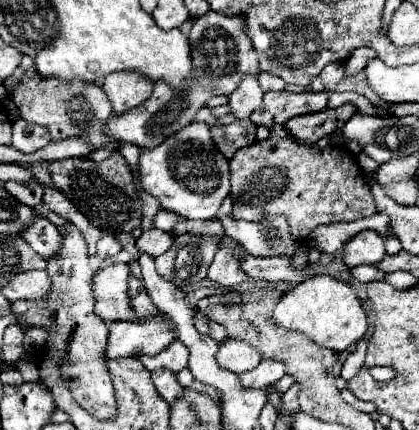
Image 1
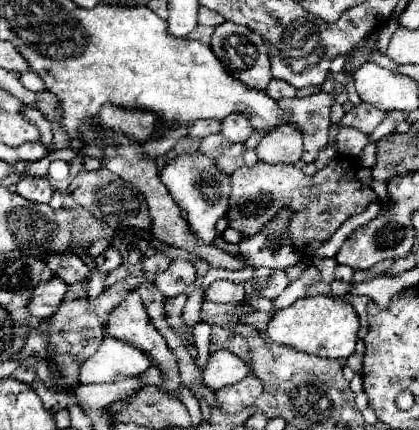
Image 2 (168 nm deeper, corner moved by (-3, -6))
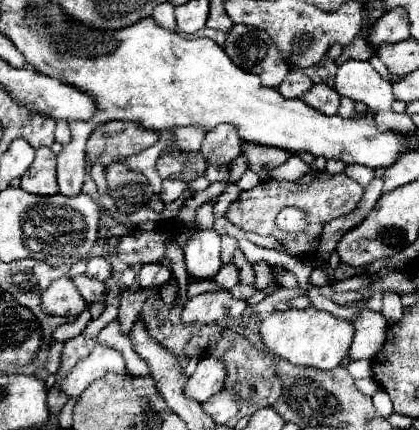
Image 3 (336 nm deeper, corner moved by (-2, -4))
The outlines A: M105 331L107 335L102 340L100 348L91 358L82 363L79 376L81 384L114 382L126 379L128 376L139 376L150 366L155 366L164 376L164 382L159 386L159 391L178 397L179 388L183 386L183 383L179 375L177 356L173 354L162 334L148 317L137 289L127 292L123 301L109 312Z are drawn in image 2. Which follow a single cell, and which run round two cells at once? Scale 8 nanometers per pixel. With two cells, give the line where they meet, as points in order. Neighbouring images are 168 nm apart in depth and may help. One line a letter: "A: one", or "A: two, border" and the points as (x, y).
A: two, border (107, 335), (118, 337), (133, 344), (149, 357), (153, 365)

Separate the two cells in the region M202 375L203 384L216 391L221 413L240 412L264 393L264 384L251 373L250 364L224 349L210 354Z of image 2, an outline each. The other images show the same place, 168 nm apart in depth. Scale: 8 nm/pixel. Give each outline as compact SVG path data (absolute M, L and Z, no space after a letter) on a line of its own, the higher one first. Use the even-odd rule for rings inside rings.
M224 349L211 353L207 366L202 370L203 384L215 391L225 388L225 386L231 386L231 384L237 384L248 374L251 374L250 364L238 358L233 352Z
M251 373L237 384L231 384L231 386L225 386L216 391L217 405L219 405L221 413L237 413L255 404L257 398L263 393L262 380Z

